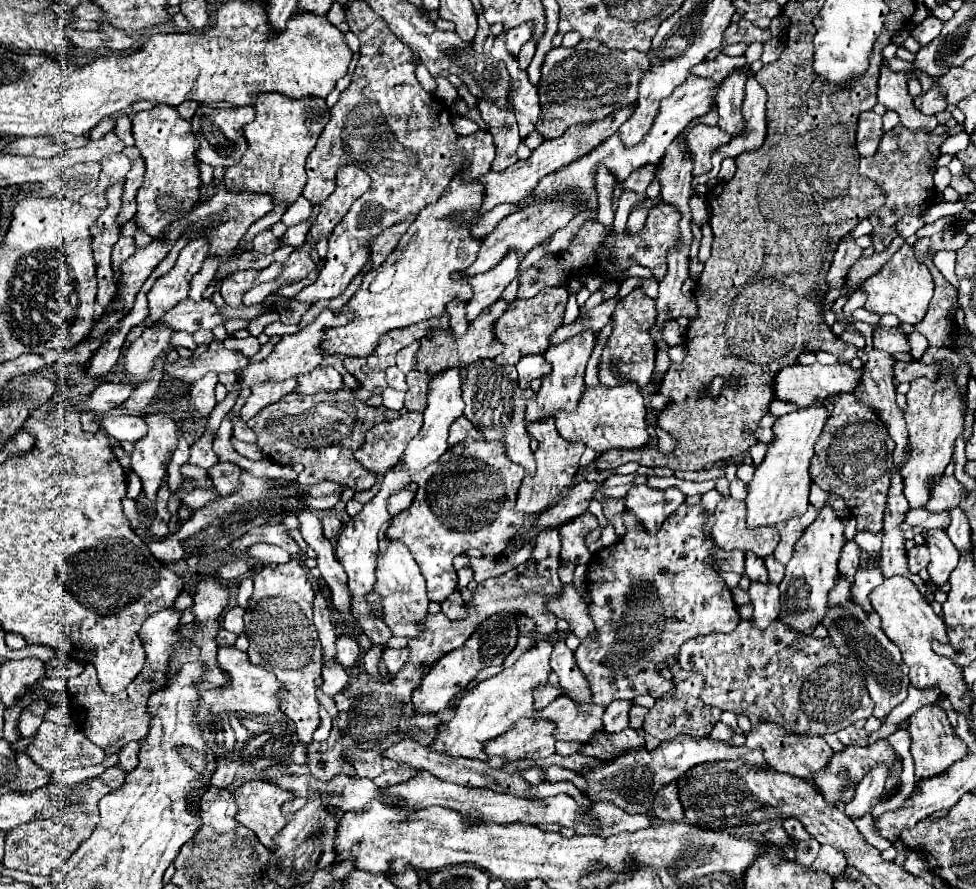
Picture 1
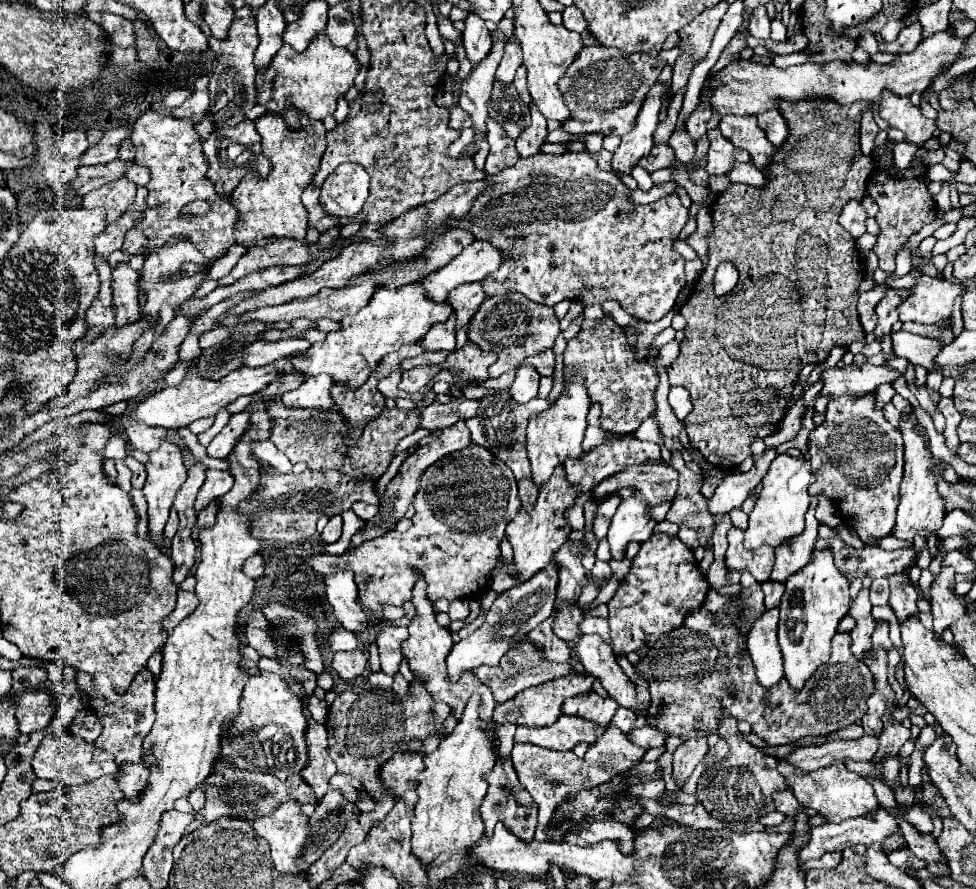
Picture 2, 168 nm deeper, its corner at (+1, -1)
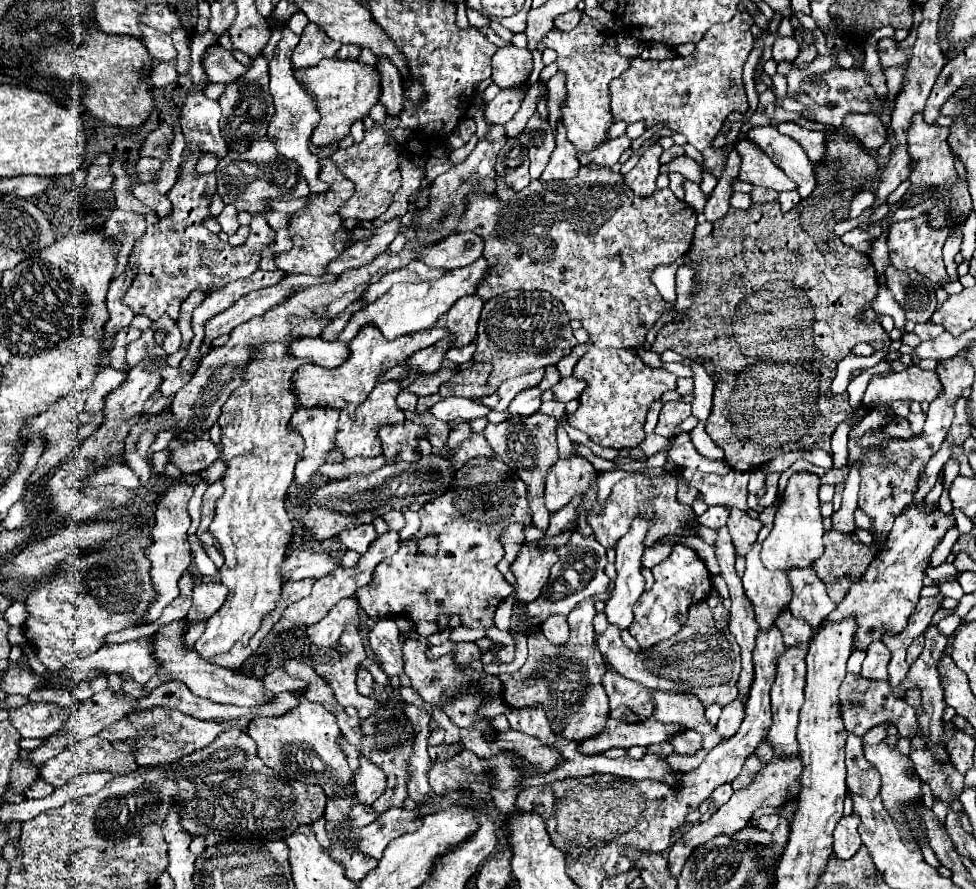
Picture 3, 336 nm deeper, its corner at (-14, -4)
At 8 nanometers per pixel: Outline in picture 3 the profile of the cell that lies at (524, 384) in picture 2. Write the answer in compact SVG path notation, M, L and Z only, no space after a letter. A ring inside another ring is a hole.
M535 386L535 388L529 388L529 390L523 390L515 396L515 400L511 402L509 406L509 412L511 414L521 414L521 416L531 416L539 410L541 406L541 390Z

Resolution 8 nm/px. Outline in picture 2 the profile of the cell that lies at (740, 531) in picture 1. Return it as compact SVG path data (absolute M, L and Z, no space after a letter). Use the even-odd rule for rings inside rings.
M736 527L728 531L728 551L726 551L726 567L728 571L750 571L752 577L762 585L770 579L774 567L774 551L772 547L760 547L756 551L748 551L742 545L744 533Z

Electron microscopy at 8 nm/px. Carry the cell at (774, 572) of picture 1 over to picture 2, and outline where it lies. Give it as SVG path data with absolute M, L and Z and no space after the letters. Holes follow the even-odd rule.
M764 583L762 585L762 591L764 591L764 605L766 609L776 609L780 607L780 599L784 595L784 585L782 583Z

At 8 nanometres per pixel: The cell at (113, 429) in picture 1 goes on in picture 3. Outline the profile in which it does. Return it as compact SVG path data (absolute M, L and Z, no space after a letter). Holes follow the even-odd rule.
M171 440L167 444L167 452L171 452L171 464L175 464L181 472L193 474L205 470L215 458L219 458L215 443L211 440Z

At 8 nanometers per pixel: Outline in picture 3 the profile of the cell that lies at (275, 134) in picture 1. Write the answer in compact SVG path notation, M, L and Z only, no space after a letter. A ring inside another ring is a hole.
M323 158L323 174L319 174L319 178L323 178L323 182L329 184L329 190L327 194L309 194L307 196L307 204L291 214L289 218L289 238L291 238L291 250L287 252L277 252L275 254L275 266L289 272L289 274L295 274L295 272L301 272L301 274L313 274L313 276L323 276L325 274L325 266L339 258L339 254L345 250L345 240L347 240L347 234L345 230L341 228L341 218L339 218L339 208L341 204L353 194L353 182L347 180L335 166L335 162L331 158Z

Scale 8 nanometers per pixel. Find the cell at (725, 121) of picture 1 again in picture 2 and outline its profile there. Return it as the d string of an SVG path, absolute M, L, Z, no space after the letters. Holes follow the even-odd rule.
M724 115L720 121L720 131L726 139L730 139L736 147L748 151L752 155L752 163L766 173L776 147L766 139L766 133L758 127L756 117L740 117L740 115Z

